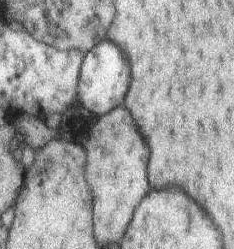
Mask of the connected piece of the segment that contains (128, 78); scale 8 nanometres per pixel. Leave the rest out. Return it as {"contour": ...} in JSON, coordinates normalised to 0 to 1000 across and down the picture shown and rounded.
{"contour":[[[444,169],[419,193],[402,193],[402,209],[385,209],[368,233],[350,281],[338,394],[385,446],[419,466],[453,462],[534,418],[564,361],[564,329],[573,329],[573,289],[564,289],[564,249],[547,217],[530,209],[521,225],[521,193],[504,177]]]}

